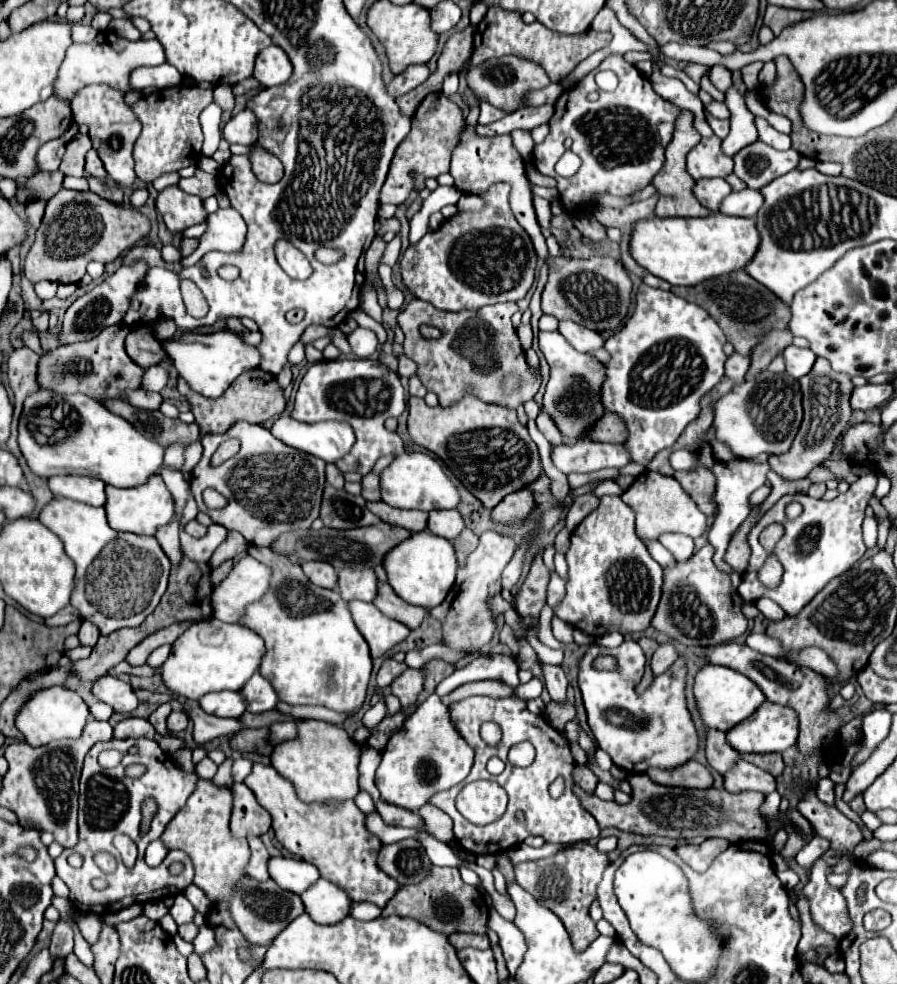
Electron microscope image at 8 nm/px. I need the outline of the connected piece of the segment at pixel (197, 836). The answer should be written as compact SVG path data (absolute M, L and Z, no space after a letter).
M198 780L196 790L190 794L184 808L170 820L162 840L168 848L180 848L190 854L194 862L194 884L204 890L204 894L214 902L228 902L230 916L236 922L244 938L258 946L270 946L272 940L304 912L300 896L282 890L274 880L258 882L250 876L244 876L242 870L248 864L250 848L244 838L236 838L230 830L232 814L232 792L226 786L216 786L212 780Z

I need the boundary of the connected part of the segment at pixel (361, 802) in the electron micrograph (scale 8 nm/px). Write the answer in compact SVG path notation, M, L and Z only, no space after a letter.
M360 790L358 792L358 798L354 798L354 802L360 806L360 810L362 812L366 812L366 814L372 814L376 808L374 808L374 802L372 802L372 798L370 798L370 794L366 794L364 790Z

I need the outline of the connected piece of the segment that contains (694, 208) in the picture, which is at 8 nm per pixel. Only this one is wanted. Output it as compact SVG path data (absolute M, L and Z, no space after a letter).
M680 110L674 126L672 142L666 146L666 162L662 166L662 174L654 178L654 186L660 192L660 200L656 204L656 216L658 218L698 218L698 216L710 216L712 212L706 210L694 196L694 178L686 172L686 154L702 140L698 130L694 128L694 114L690 110Z

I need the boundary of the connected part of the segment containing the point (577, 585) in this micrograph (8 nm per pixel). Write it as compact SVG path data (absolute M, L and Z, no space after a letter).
M604 496L600 506L572 532L566 562L570 580L564 600L554 610L560 620L590 636L604 634L604 628L628 634L650 626L662 596L662 568L636 536L636 514L620 496Z

